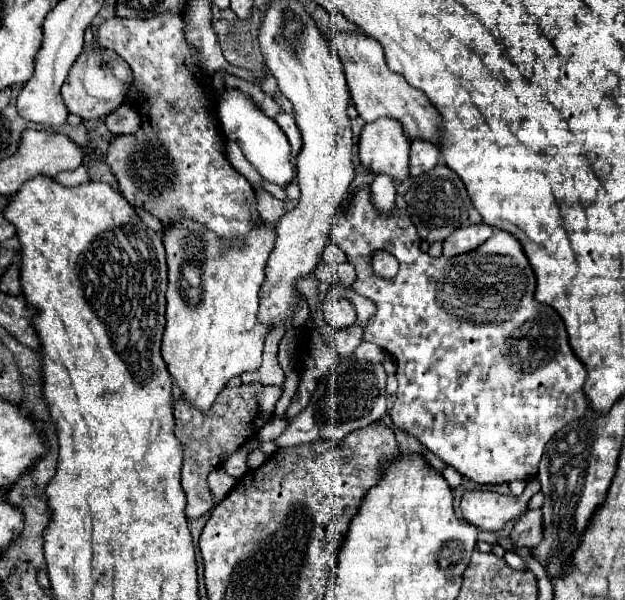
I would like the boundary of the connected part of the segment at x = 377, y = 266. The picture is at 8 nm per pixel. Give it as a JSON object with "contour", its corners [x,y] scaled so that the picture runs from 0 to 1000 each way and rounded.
{"contour":[[[598,418],[595,425],[595,452],[605,458],[605,462],[614,462],[614,465],[627,465],[634,455],[637,455],[637,432],[627,428],[621,418]]]}

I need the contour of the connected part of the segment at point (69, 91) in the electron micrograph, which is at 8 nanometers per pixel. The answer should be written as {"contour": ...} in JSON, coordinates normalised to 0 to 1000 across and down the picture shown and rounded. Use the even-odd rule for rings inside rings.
{"contour":[[[147,82],[147,88],[131,85],[131,92],[115,108],[99,142],[99,165],[112,188],[131,198],[163,198],[195,175],[208,145],[211,115],[205,112],[205,105],[179,82]]]}

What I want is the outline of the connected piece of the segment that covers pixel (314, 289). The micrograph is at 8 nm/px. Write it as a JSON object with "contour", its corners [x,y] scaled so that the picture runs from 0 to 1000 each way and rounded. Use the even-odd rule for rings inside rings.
{"contour":[[[486,462],[474,472],[474,478],[480,482],[480,488],[490,495],[496,515],[506,515],[509,508],[509,478],[512,478],[512,465],[509,462]]]}

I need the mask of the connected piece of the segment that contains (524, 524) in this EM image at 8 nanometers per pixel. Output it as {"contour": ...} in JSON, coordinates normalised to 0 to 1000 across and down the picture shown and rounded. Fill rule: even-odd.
{"contour":[[[851,848],[842,858],[835,858],[829,875],[816,888],[826,912],[845,912],[845,915],[854,915],[858,908],[864,908],[867,892],[870,892],[867,848]]]}

